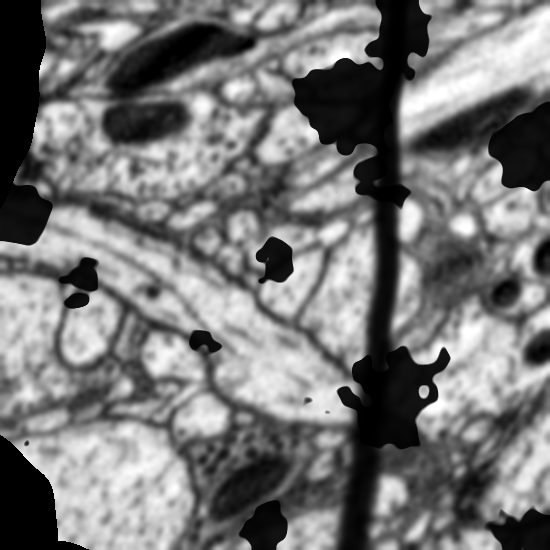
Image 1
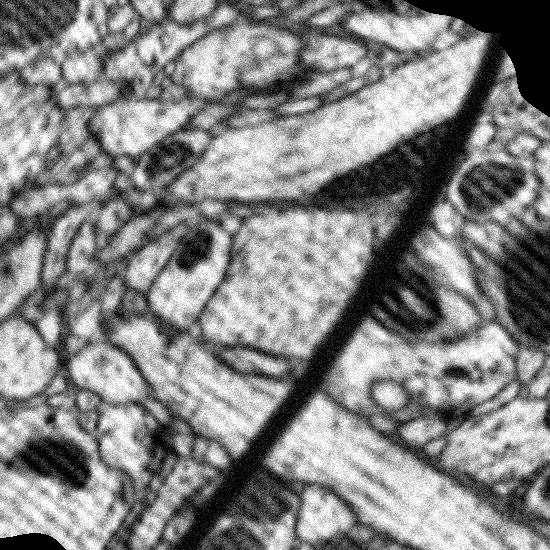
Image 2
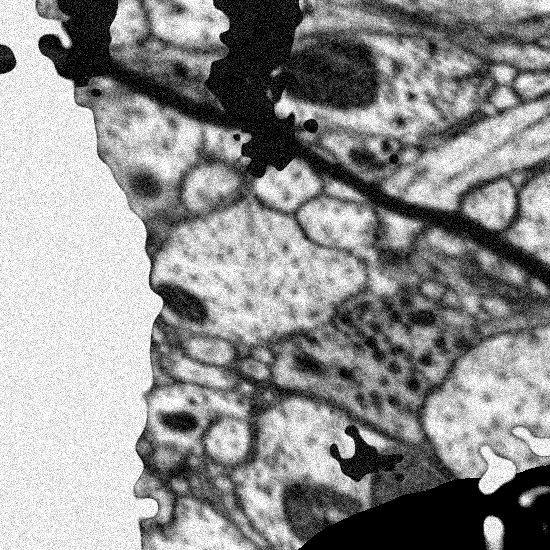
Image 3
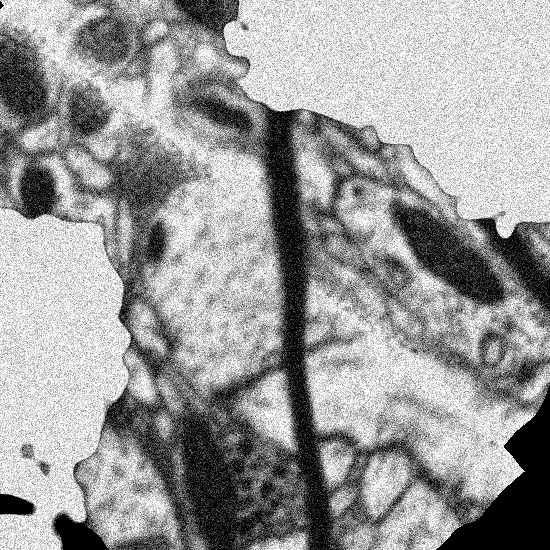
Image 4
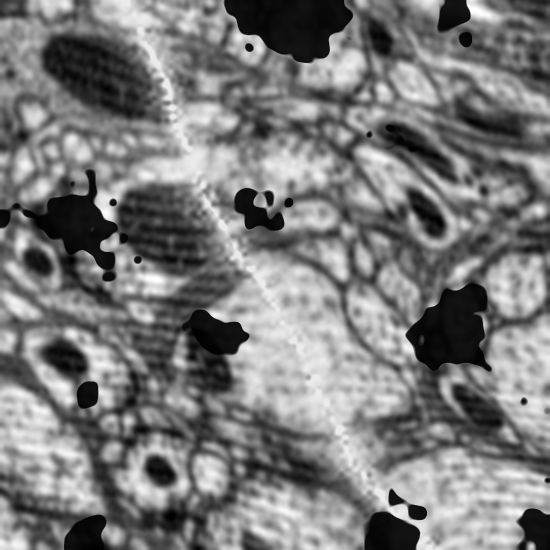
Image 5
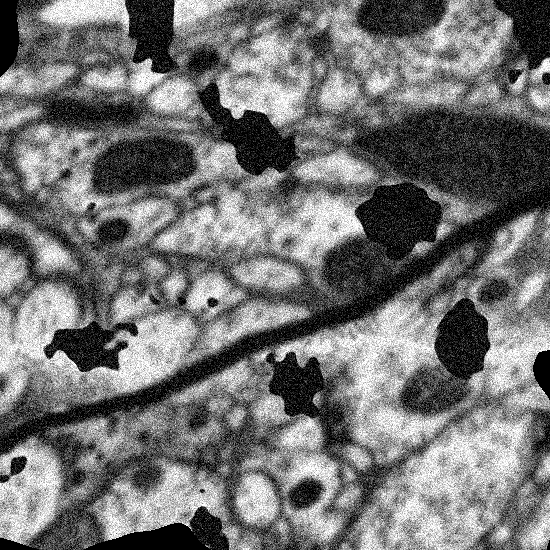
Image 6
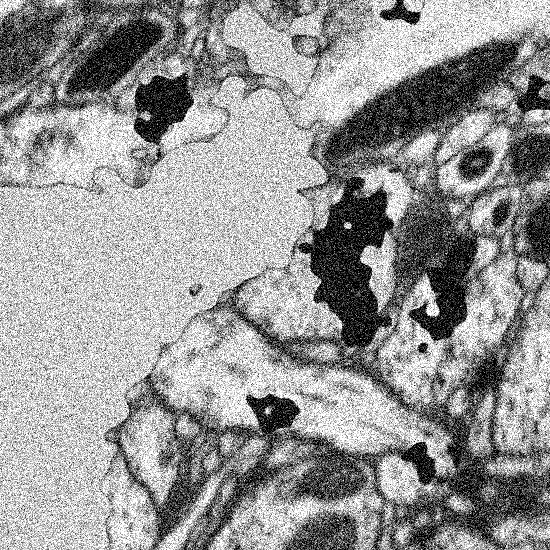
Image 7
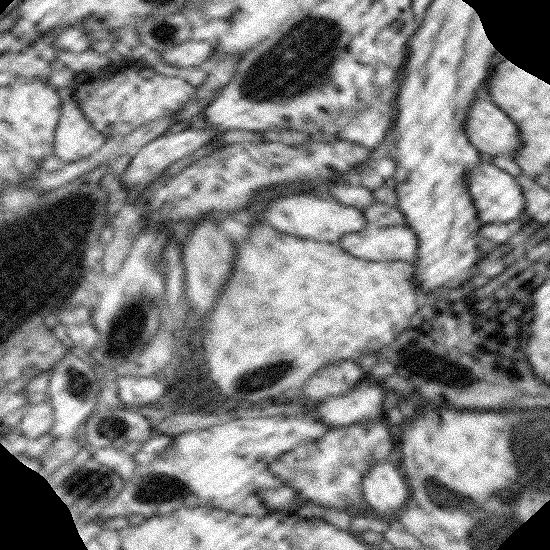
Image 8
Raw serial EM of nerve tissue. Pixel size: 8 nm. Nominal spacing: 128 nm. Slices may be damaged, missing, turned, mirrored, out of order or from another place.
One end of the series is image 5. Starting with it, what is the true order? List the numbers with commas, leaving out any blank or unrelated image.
5, 6, 3, 8, 4, 1, 7, 2

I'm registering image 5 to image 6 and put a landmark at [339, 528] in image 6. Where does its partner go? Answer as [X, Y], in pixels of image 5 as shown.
[132, 492]

